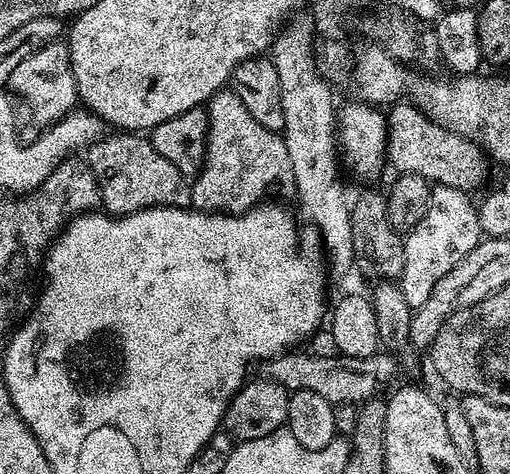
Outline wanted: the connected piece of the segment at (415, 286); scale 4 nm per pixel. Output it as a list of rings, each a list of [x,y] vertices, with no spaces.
[[[435,185],[430,191],[424,216],[405,235],[400,289],[410,308],[421,307],[433,293],[436,282],[451,272],[483,240],[484,231],[479,222],[480,210],[470,203],[469,196],[465,190]]]

